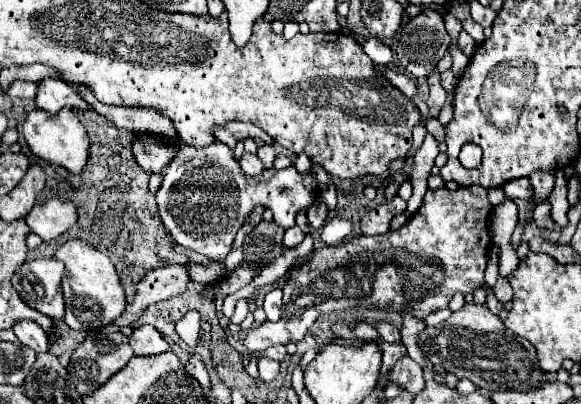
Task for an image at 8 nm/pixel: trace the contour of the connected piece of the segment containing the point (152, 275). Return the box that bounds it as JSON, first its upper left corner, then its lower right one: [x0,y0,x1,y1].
[125,265,191,323]

